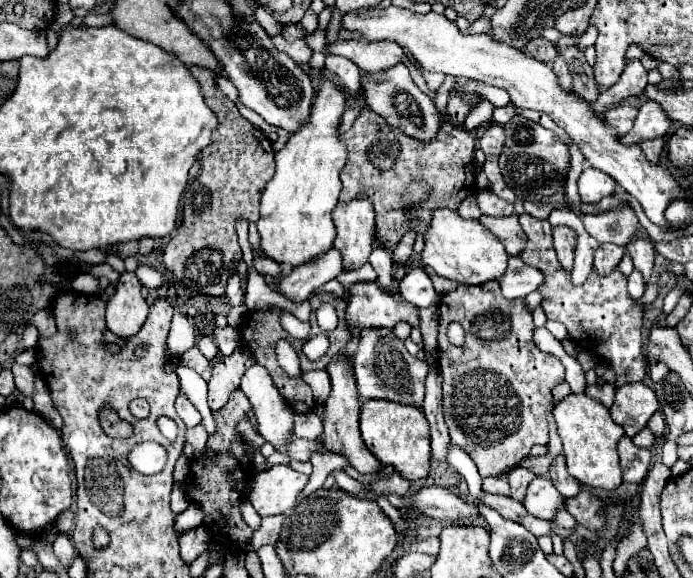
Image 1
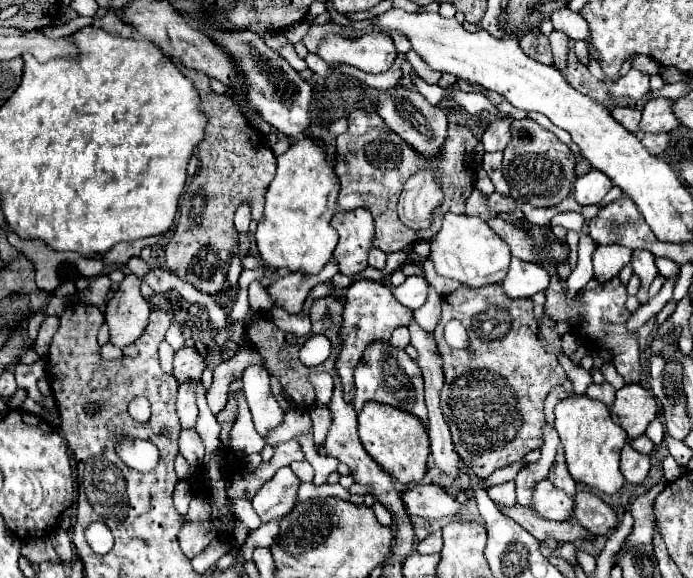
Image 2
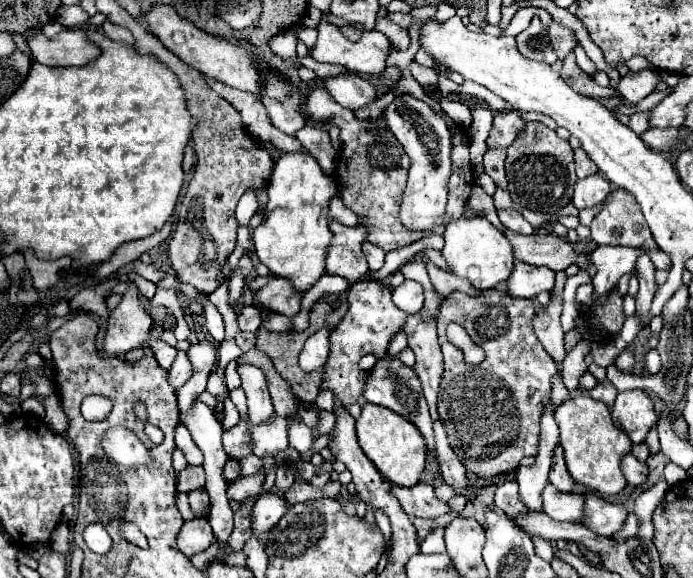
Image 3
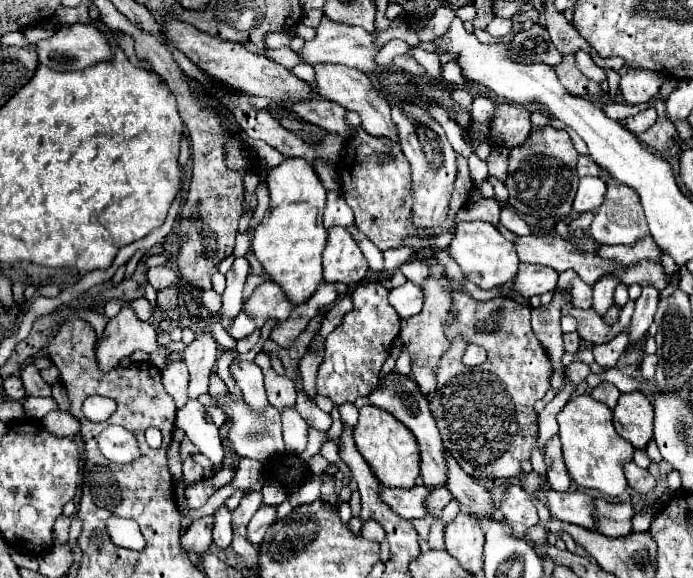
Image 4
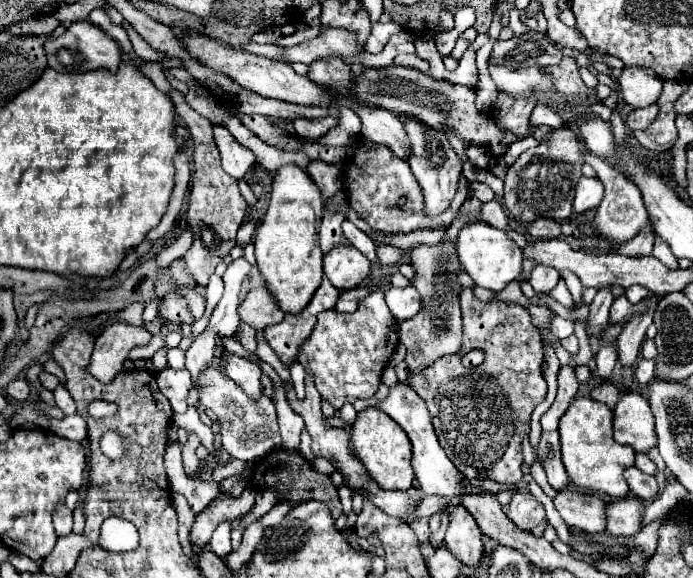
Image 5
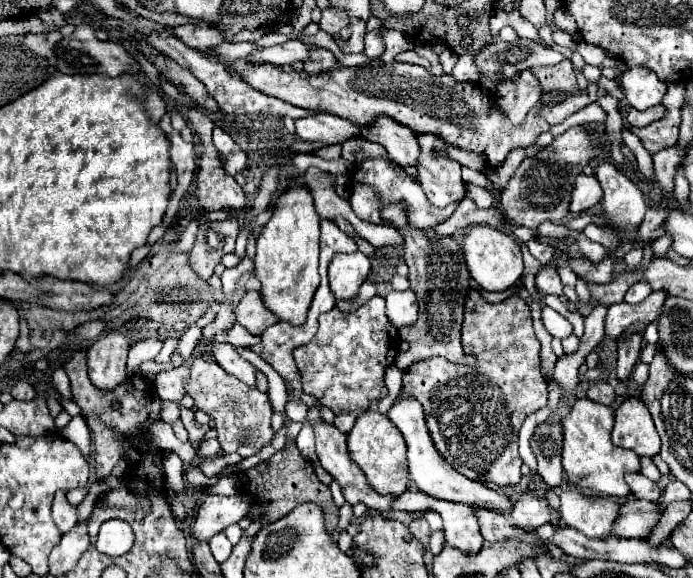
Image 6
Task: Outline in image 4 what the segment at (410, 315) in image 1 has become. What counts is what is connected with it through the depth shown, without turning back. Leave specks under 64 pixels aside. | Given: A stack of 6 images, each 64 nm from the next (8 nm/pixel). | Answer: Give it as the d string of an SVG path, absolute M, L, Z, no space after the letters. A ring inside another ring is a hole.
M370 282L366 286L358 286L352 292L354 310L344 314L342 322L324 338L324 360L318 366L318 394L328 396L334 404L346 404L354 402L358 396L368 396L370 390L378 388L378 376L382 370L382 364L386 362L390 354L390 346L394 344L398 332L400 332L400 316L394 312L394 308L388 304L388 290L380 282Z

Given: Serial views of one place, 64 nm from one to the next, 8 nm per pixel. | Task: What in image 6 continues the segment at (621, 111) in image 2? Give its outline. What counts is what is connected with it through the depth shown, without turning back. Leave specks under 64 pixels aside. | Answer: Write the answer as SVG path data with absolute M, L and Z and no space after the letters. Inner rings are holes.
M660 104L660 106L654 106L654 108L648 108L648 110L644 110L644 112L638 112L638 110L632 108L632 110L628 112L628 116L626 116L626 122L628 122L630 126L642 128L642 126L648 126L648 124L660 120L660 118L664 116L664 112L666 112L666 108L664 108L662 104Z

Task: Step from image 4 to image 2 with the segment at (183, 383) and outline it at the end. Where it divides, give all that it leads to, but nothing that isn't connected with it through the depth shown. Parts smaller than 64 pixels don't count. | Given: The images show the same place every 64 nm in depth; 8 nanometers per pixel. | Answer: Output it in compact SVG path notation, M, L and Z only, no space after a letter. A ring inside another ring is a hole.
M180 348L174 356L174 368L172 368L172 376L182 384L190 378L200 378L204 372L204 362L198 356L198 352L194 348Z

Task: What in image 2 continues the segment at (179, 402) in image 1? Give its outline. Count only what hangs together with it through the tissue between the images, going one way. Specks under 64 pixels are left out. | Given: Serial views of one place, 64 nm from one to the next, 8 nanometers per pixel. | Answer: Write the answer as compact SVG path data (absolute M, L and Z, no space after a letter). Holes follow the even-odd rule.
M180 384L176 408L178 408L182 428L192 428L198 418L198 408L196 408L196 392L190 384Z

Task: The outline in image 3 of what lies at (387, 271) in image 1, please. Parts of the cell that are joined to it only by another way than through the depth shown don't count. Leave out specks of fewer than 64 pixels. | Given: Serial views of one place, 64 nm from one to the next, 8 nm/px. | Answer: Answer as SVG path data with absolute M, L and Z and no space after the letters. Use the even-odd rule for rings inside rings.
M364 242L362 250L366 254L366 260L368 260L368 266L372 272L376 272L384 266L384 250L378 250L378 246L374 246L370 242Z

